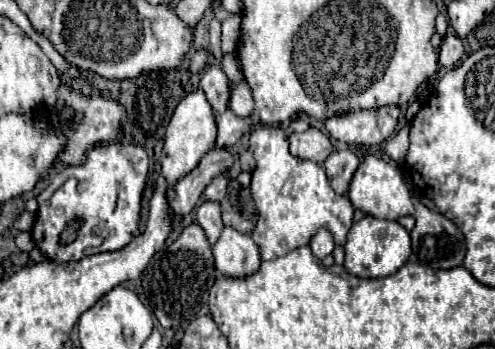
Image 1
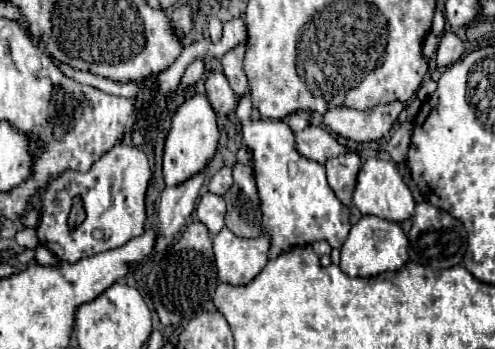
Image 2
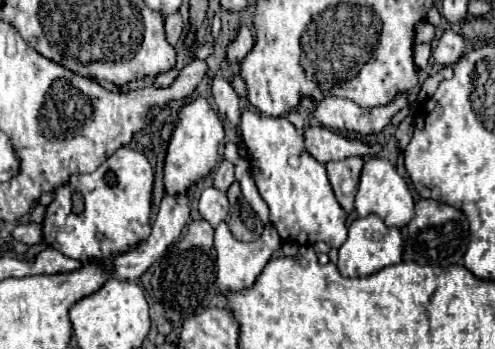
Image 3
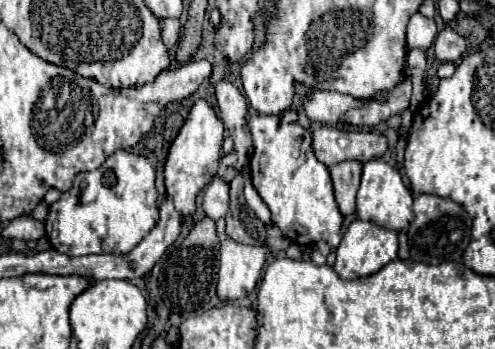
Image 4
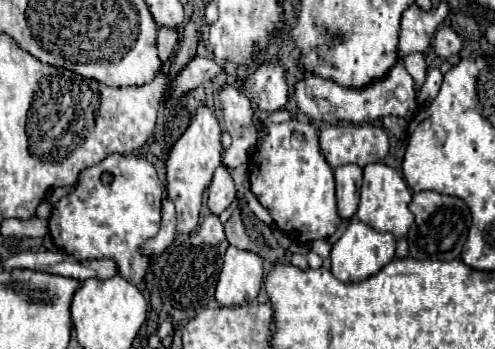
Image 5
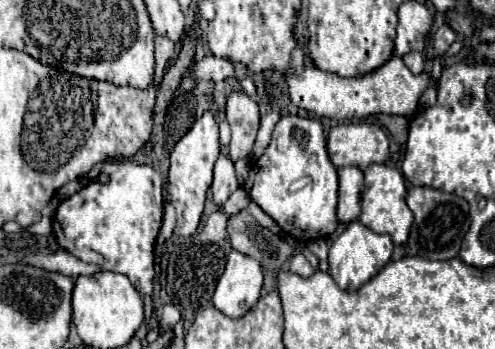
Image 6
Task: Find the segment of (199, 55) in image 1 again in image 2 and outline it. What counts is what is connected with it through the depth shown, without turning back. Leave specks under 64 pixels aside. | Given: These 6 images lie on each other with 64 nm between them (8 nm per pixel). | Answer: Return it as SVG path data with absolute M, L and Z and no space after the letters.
M198 58L198 60L194 60L194 62L186 68L186 72L184 72L184 76L182 76L182 82L180 82L180 86L178 86L178 92L182 92L186 86L198 82L198 80L202 78L202 74L204 74L204 62Z

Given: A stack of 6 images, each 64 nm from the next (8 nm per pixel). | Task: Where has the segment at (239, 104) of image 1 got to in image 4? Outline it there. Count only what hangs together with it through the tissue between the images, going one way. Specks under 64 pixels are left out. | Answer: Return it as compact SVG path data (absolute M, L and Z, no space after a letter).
M250 114L248 130L252 136L254 154L250 158L250 174L254 188L272 212L272 222L294 244L310 246L324 240L330 248L336 248L342 240L344 216L334 200L328 168L316 160L312 152L310 132L300 124L286 124L280 116Z

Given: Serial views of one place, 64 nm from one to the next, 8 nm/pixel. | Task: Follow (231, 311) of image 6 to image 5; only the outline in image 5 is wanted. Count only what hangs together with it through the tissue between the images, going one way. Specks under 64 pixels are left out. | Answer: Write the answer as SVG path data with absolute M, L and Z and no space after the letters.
M228 246L216 286L216 300L222 306L236 306L254 300L262 286L262 258L252 250Z

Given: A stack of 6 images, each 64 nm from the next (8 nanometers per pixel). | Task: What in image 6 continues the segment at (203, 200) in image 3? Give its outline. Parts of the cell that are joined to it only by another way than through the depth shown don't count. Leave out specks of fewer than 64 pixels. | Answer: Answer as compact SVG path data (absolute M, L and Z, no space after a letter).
M220 154L216 166L214 166L214 182L212 182L212 200L216 206L222 206L228 196L238 188L236 172L232 160L228 160L226 154Z

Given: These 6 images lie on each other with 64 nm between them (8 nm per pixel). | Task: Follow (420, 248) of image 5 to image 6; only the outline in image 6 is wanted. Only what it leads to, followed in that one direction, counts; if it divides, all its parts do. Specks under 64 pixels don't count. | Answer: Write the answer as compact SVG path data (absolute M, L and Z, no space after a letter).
M410 188L406 202L414 214L414 226L410 228L410 238L408 238L410 254L428 258L428 260L456 258L460 252L460 244L470 226L468 202L464 198L458 198L434 188Z

